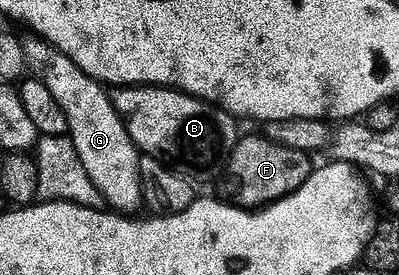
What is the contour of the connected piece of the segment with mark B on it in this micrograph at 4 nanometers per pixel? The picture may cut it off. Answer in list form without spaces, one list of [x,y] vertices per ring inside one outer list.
[[[120,88],[114,93],[113,99],[117,114],[123,119],[140,153],[154,160],[174,162],[175,171],[188,178],[211,176],[215,171],[216,175],[241,139],[240,125],[228,112],[173,88]]]

